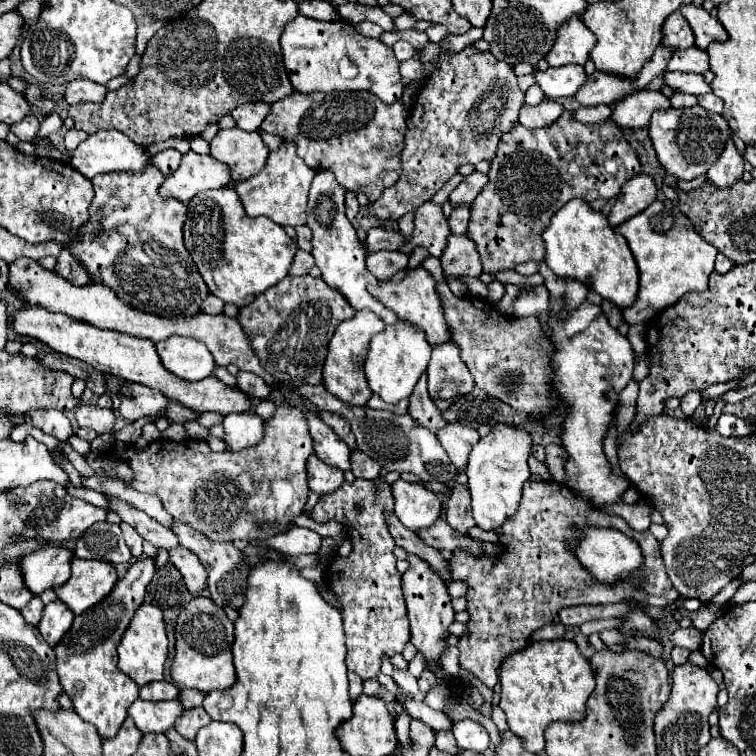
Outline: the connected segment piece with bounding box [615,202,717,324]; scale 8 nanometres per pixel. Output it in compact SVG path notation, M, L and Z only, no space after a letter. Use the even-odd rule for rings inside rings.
M653 202L647 210L643 210L641 214L629 218L627 222L623 222L619 228L615 228L621 236L627 238L629 248L635 256L635 262L639 266L639 296L637 302L623 312L623 318L627 324L639 324L649 320L655 312L677 304L687 292L703 292L707 288L707 280L709 274L713 272L713 264L715 264L715 256L717 256L717 248L711 246L709 242L705 242L689 224L689 220L685 216L681 216L679 212L671 212L665 208L663 202Z

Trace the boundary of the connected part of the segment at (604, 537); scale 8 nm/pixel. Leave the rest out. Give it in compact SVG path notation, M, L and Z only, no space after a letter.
M585 528L583 536L577 540L575 550L579 562L599 580L613 584L615 580L627 580L631 576L631 570L641 566L641 548L635 540L627 538L619 530L607 530L607 528Z

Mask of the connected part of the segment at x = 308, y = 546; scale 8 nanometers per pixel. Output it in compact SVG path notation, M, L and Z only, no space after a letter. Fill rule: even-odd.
M293 526L291 530L277 534L273 538L267 538L267 540L251 540L250 542L253 546L260 546L259 541L281 554L291 554L291 556L315 554L321 546L321 536L317 532L309 528L299 528L299 526Z

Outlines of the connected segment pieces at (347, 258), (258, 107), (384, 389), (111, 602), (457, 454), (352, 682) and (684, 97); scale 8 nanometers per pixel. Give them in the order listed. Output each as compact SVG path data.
M327 170L317 172L317 176L313 178L311 192L309 192L309 204L307 204L307 226L313 230L313 252L311 254L315 258L315 264L323 272L323 280L331 288L341 292L343 298L351 304L351 308L355 312L369 308L385 324L393 324L397 320L395 312L391 312L389 308L379 304L379 300L375 300L369 292L369 288L377 286L379 280L367 268L367 264L365 264L367 250L361 246L353 224L345 216L345 190L337 184L335 176L331 176L331 172L327 172Z
M263 102L243 104L231 112L231 116L235 118L235 122L241 130L259 130L259 126L267 114L269 114L269 106Z
M397 320L393 326L385 326L385 330L371 340L369 354L365 360L367 384L373 390L373 394L381 396L385 402L395 404L411 396L417 380L427 370L429 360L431 360L431 344L427 342L425 332L421 328L415 328L413 324Z
M153 558L133 562L109 596L105 596L87 612L75 616L71 630L61 640L61 646L55 646L57 674L65 694L73 700L75 712L85 722L97 726L97 732L103 738L113 738L119 732L123 720L127 718L127 708L131 708L131 704L139 698L139 686L135 684L135 680L119 672L117 646L123 632L129 628L135 610L143 604L145 590L153 574Z
M447 424L443 430L437 432L437 438L443 444L443 448L447 450L451 462L459 470L463 470L471 448L479 442L481 436L475 428L469 428L463 424Z
M349 672L349 690L351 690L353 702L363 694L363 680L359 680L359 676L355 676L353 672Z
M675 92L671 98L671 104L675 108L691 108L691 106L697 106L697 96L691 96L691 94L683 94L683 92Z

